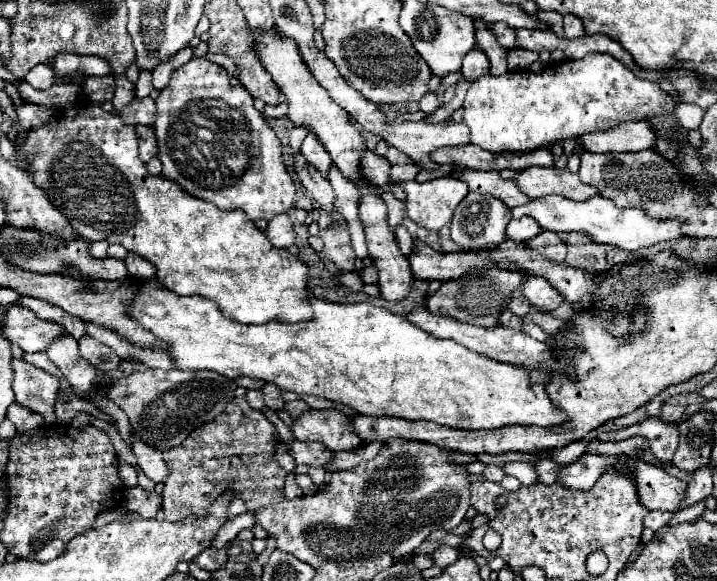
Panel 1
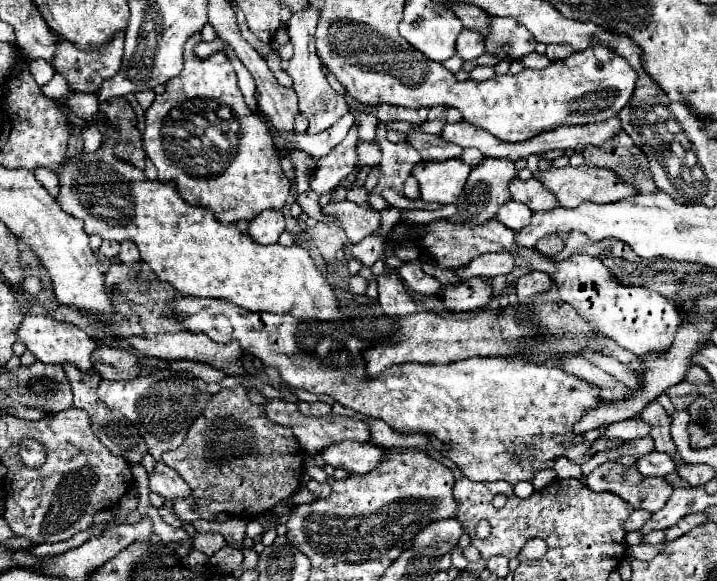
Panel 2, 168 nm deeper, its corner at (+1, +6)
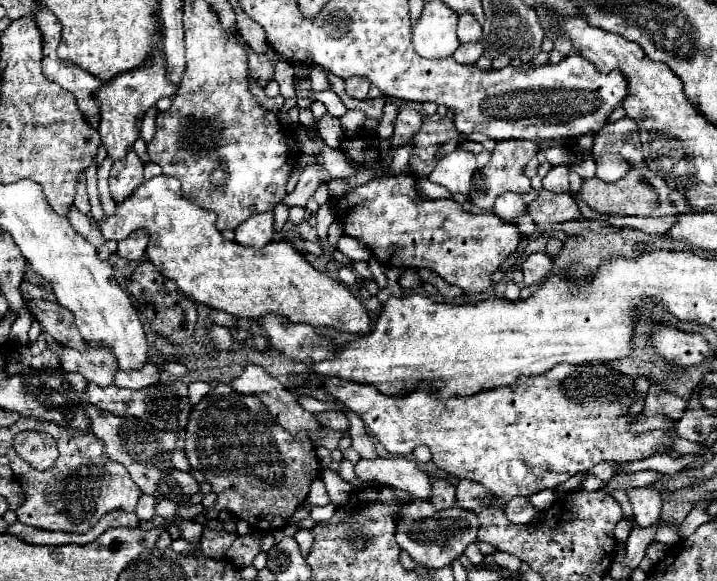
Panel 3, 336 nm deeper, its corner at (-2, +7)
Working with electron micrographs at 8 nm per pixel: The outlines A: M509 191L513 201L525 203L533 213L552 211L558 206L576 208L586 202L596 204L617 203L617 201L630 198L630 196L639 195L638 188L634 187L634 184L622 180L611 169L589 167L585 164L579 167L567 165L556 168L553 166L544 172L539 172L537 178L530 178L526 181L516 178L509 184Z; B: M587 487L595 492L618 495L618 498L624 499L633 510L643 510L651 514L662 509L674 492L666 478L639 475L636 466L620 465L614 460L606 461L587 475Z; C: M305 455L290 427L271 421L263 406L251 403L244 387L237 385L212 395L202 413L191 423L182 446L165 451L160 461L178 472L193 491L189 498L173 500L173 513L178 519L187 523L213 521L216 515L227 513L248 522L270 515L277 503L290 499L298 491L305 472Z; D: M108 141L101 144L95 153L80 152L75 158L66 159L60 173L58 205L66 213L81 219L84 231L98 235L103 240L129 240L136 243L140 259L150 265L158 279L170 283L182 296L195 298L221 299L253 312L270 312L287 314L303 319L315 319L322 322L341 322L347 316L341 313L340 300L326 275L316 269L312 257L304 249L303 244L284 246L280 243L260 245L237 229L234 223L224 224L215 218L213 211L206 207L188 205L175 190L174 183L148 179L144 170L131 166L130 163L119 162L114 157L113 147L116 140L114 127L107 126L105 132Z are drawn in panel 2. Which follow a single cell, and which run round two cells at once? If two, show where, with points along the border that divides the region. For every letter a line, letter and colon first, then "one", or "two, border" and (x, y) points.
A: two, border (536, 179), (553, 192), (560, 205)
B: one
C: one
D: one

